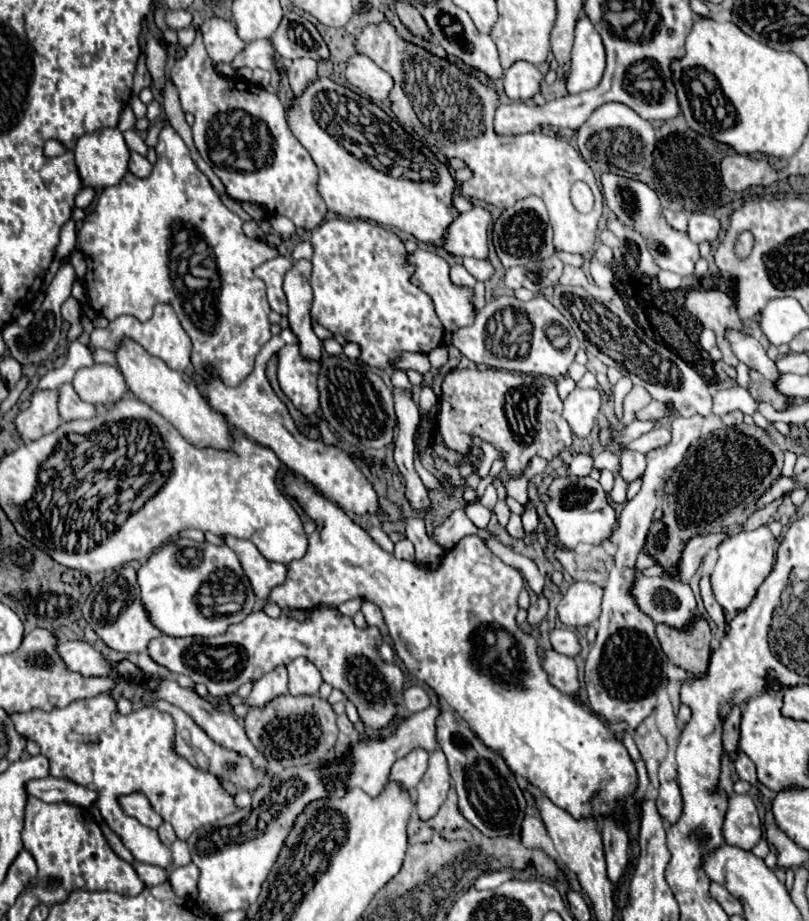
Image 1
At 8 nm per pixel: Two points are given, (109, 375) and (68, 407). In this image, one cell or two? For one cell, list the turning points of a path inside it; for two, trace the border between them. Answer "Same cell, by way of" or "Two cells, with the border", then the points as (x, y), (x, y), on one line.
Two cells, with the border (72, 383), (75, 392), (79, 395), (79, 398), (81, 398), (81, 400), (84, 400), (89, 404), (94, 404), (98, 407)

